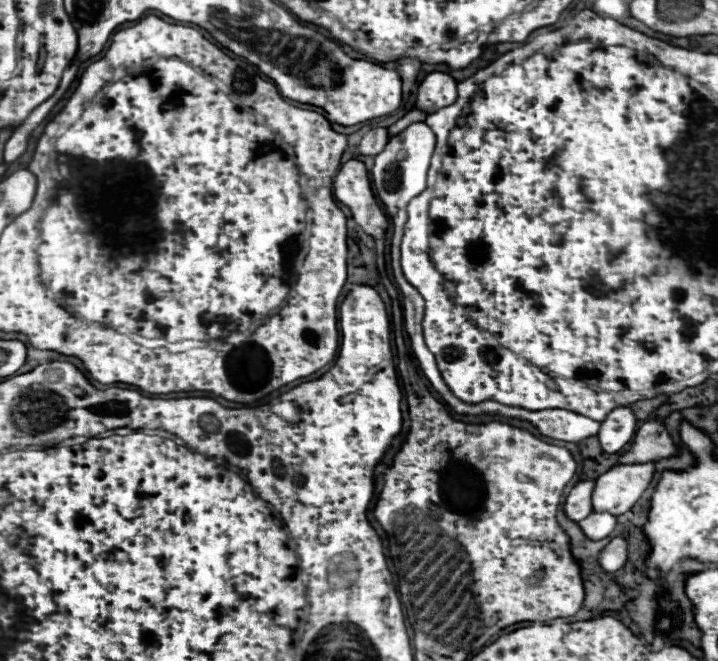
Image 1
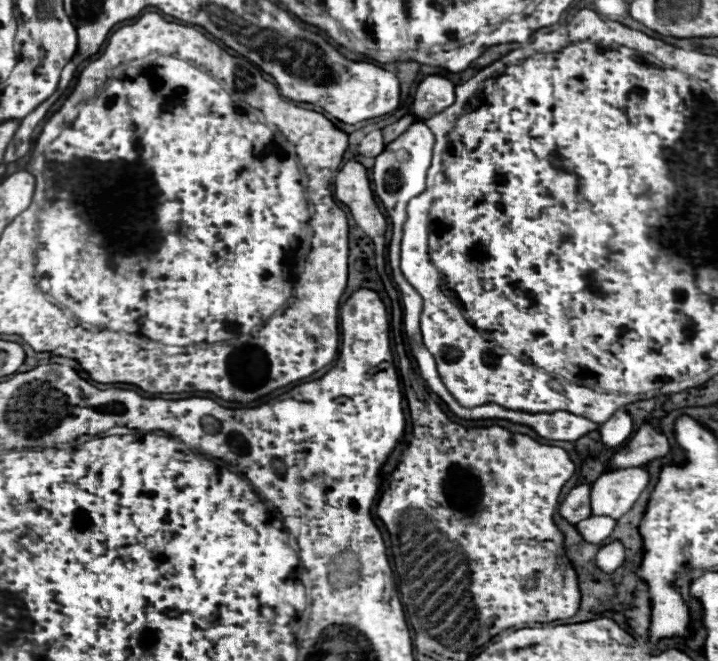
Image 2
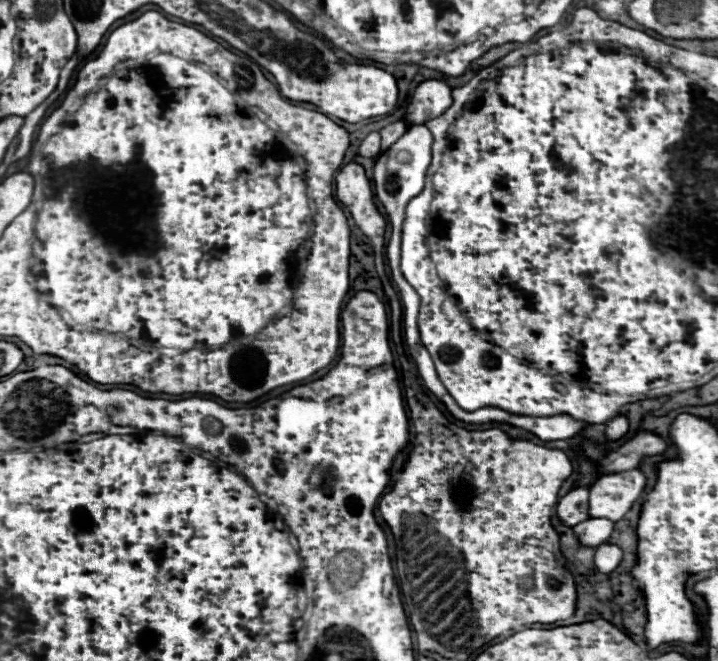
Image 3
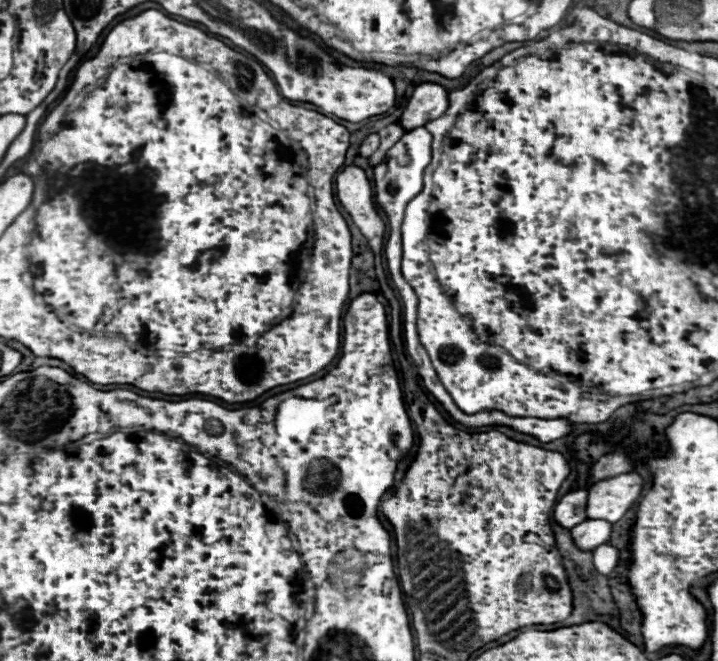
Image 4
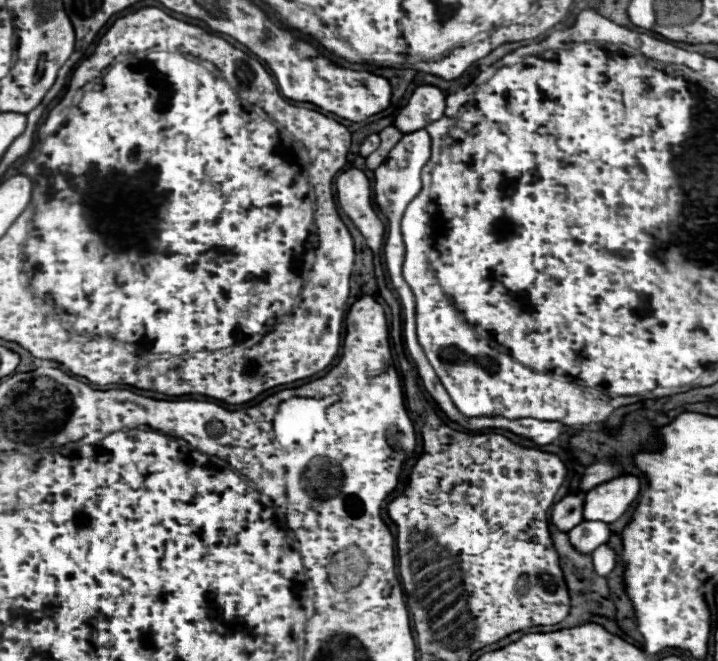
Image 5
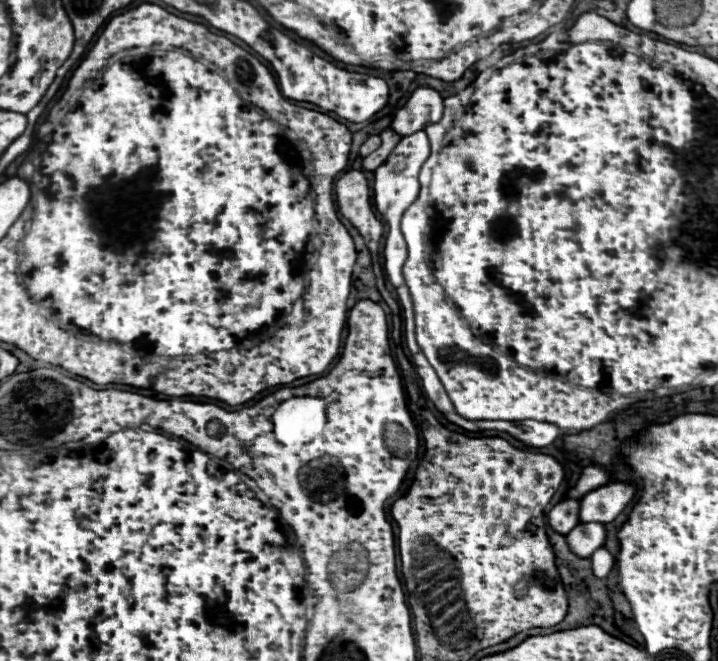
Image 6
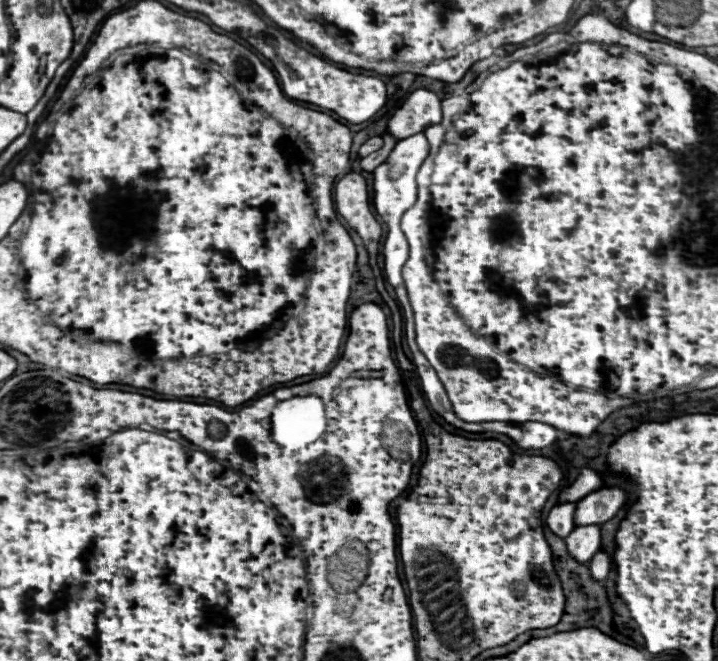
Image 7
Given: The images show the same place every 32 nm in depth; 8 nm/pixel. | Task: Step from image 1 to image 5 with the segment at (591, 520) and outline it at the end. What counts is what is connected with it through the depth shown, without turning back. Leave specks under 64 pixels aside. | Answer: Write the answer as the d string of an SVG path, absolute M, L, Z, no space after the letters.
M582 522L574 526L570 532L570 542L578 552L592 554L598 546L606 544L610 538L610 528L606 522Z

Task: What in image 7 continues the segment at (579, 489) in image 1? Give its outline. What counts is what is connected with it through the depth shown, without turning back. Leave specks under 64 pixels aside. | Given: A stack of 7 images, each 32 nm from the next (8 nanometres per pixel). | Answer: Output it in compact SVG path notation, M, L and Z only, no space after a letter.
M556 504L546 518L546 524L550 530L554 530L554 534L566 538L572 530L574 530L574 512L576 512L576 504Z

